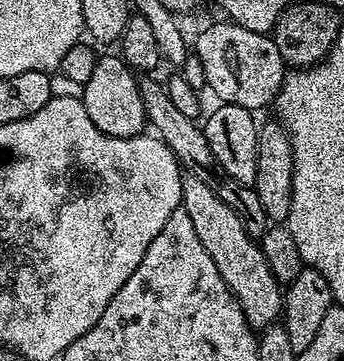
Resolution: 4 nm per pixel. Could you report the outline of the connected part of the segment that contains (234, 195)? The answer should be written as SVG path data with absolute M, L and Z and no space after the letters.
M145 75L139 81L139 95L145 104L145 120L151 126L152 132L160 137L162 141L165 141L167 147L171 147L171 151L177 156L184 170L193 173L199 179L203 179L203 183L207 183L207 187L211 187L211 191L215 191L215 195L219 195L219 199L223 199L223 203L227 203L227 207L231 207L231 211L235 211L235 215L239 215L239 223L243 223L243 231L247 231L247 235L251 235L254 239L260 239L265 234L267 218L263 207L259 204L259 195L252 185L239 183L221 170L219 163L215 159L215 154L211 151L211 143L207 143L204 128L197 121L187 119L187 115L181 114L175 108L175 103L171 103L164 84L160 80L157 82L155 78L156 76L153 75Z

